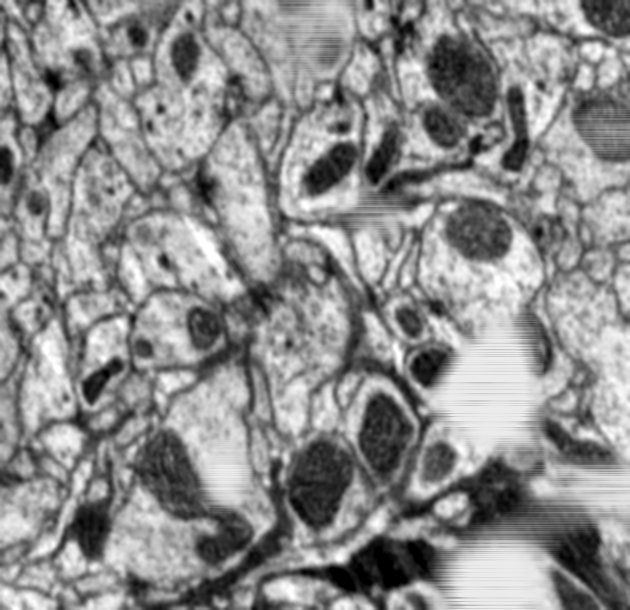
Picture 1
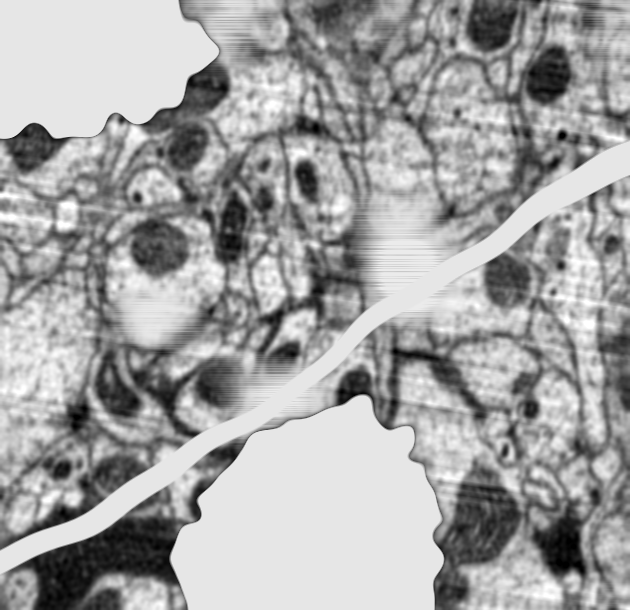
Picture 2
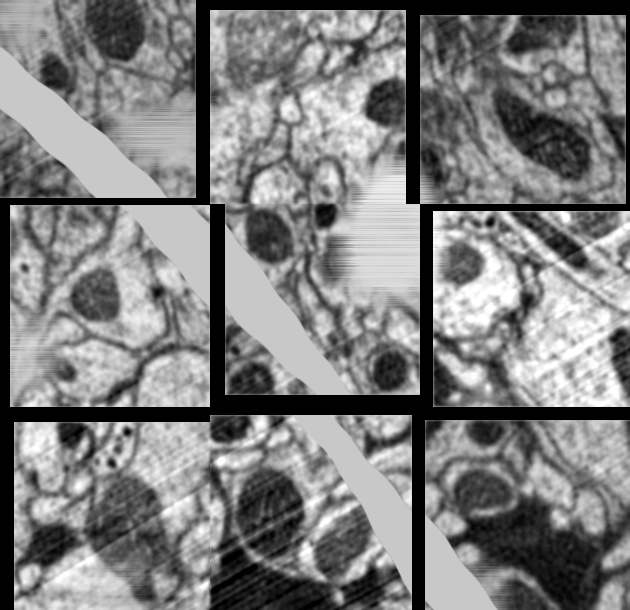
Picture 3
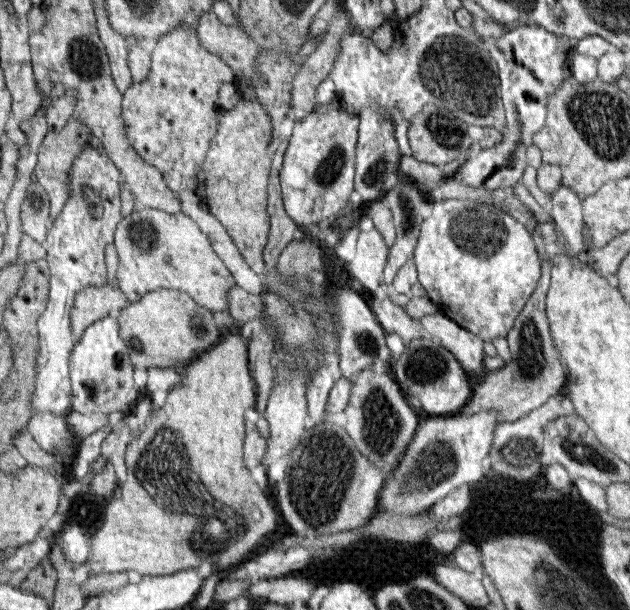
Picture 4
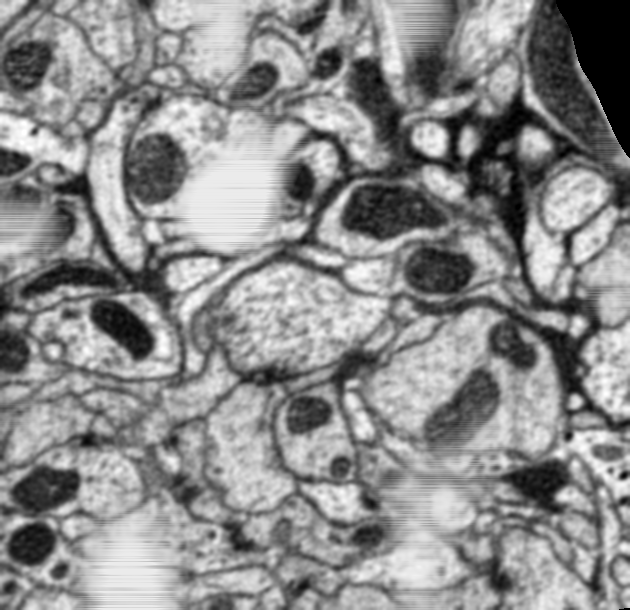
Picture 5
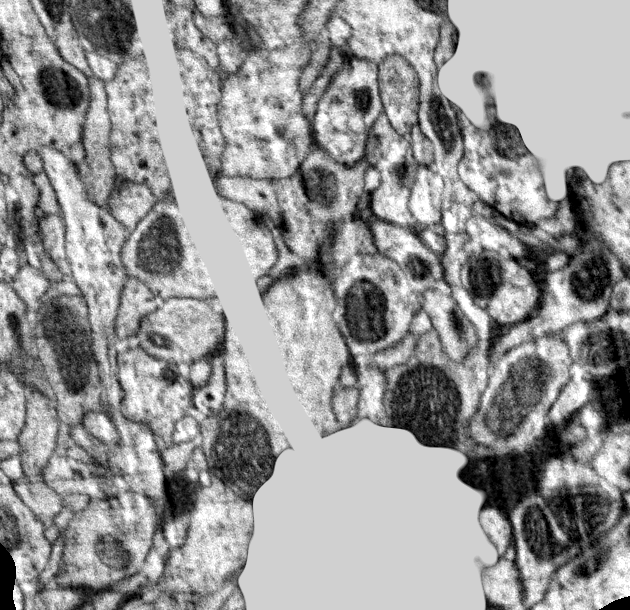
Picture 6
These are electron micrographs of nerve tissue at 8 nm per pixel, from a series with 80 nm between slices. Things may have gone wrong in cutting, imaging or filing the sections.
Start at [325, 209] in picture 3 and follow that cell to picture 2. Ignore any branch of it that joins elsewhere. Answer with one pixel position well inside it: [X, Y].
[301, 284]

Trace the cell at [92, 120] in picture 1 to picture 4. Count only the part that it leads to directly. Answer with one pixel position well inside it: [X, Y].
[57, 152]

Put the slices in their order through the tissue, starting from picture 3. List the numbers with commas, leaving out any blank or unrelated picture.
3, 6, 2, 4, 1, 5

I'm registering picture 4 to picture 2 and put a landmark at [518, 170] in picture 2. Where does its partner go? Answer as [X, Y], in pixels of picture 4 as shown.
[119, 147]

